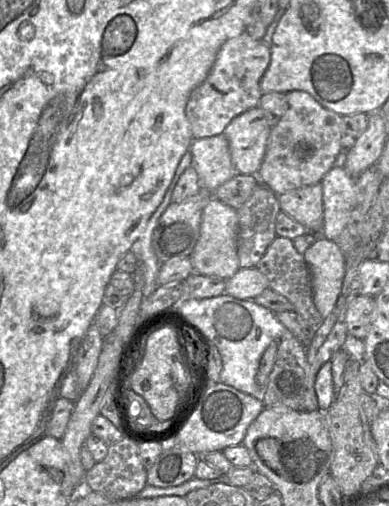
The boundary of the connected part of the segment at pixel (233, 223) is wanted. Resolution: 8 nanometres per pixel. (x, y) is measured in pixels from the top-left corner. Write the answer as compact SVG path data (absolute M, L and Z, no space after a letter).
M212 197L202 212L200 233L189 259L193 272L221 277L225 280L231 278L239 266L237 255L238 215L236 209Z

